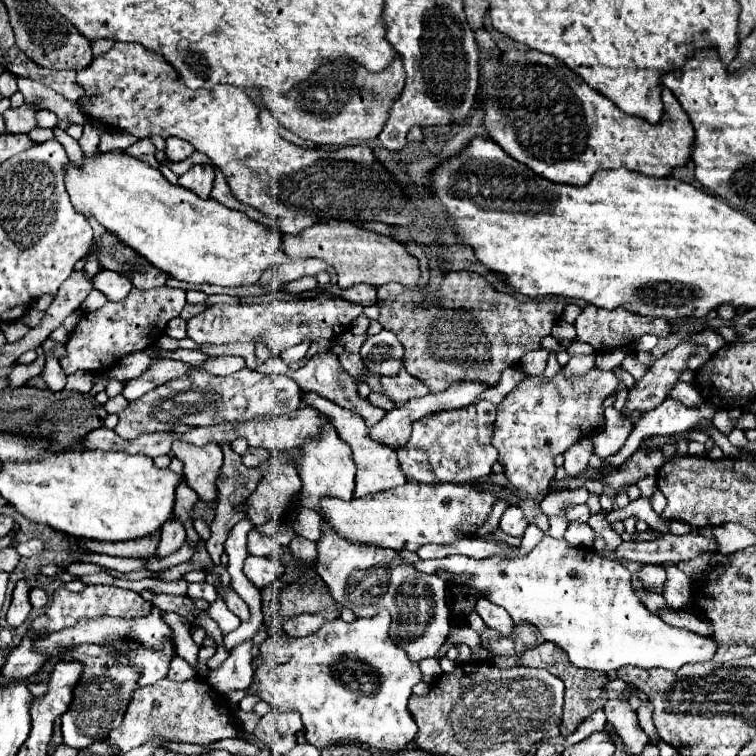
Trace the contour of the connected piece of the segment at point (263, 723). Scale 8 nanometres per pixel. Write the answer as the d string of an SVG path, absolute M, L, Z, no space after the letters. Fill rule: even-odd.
M271 711L261 717L255 727L255 737L271 749L275 755L285 755L297 745L297 733L303 729L303 723L295 711L279 713Z

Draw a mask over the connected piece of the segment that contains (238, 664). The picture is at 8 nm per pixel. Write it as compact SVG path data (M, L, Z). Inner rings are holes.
M245 641L231 649L229 657L219 669L211 669L205 677L205 683L217 693L229 693L237 689L247 689L253 681L251 669L251 647L253 641Z

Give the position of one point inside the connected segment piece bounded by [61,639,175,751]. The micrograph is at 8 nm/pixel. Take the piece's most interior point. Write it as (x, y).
(102, 695)

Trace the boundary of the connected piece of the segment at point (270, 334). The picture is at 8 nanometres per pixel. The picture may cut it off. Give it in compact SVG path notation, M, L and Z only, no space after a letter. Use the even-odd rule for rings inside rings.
M323 293L299 301L273 301L269 305L229 305L217 303L187 321L187 337L201 345L223 345L235 341L265 341L271 349L287 349L303 341L335 339L349 329L349 323L363 313L361 305Z

